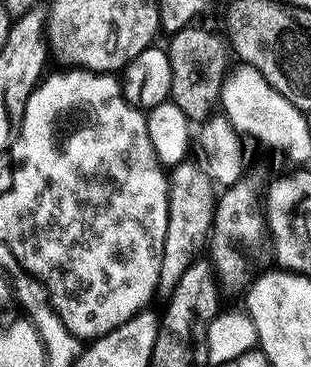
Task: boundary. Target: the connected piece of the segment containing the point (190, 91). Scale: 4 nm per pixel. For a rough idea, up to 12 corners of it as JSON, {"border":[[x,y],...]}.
{"border":[[188,26],[165,47],[170,101],[191,122],[216,111],[229,71],[222,35]]}

